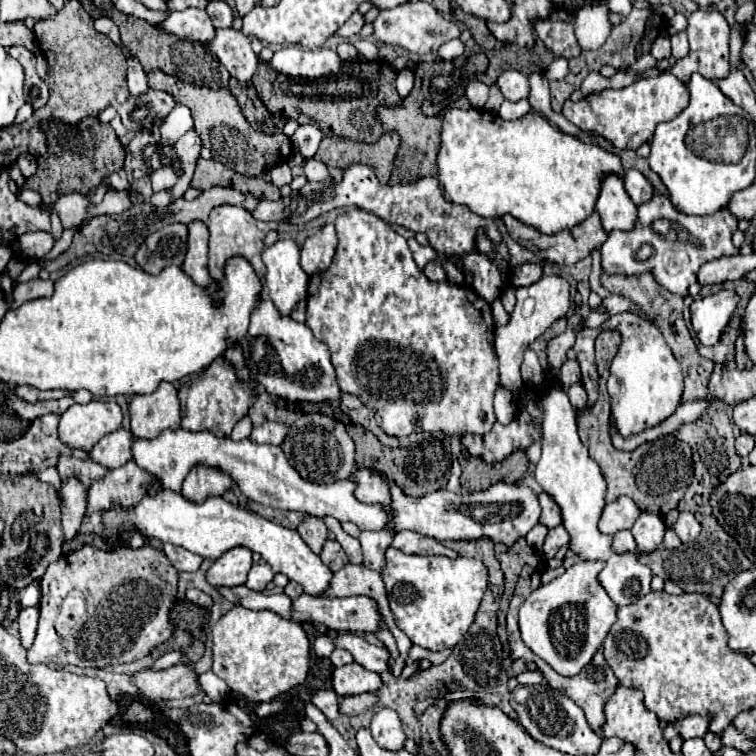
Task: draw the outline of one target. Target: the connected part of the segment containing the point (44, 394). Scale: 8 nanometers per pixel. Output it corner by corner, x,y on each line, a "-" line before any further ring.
18,385
16,387
16,395
28,403
36,403
36,401
48,401
48,399
60,399
70,395
70,391
40,391
32,385

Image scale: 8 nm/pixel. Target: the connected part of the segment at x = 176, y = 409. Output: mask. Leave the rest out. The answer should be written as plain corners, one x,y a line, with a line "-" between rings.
162,383
150,395
130,401
132,433
140,439
158,437
166,429
180,429
180,399
172,383

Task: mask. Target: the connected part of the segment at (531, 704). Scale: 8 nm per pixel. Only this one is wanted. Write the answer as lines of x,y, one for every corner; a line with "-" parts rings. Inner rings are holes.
546,683
538,685
518,685
510,695
510,705
518,713
520,725
530,733
530,737
536,737
536,741
568,753
568,755
592,755
598,753
602,741
600,737
590,729
584,711
562,691
552,689

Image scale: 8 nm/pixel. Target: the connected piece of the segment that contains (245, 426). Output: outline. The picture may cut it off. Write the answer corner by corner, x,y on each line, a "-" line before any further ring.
246,415
246,417
242,417
242,419
236,423
236,427
232,429
232,435
230,435
230,439
234,439
234,441
240,441
240,439
246,439
246,437
250,437
250,433
252,433
252,421
250,421
250,417

